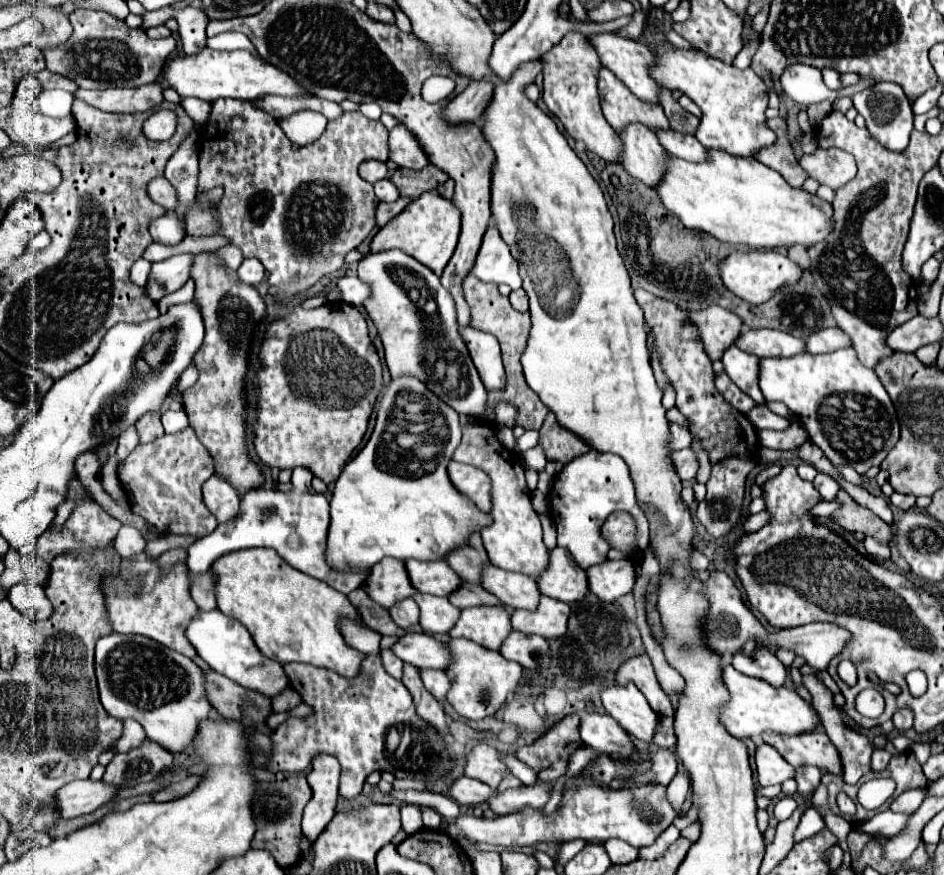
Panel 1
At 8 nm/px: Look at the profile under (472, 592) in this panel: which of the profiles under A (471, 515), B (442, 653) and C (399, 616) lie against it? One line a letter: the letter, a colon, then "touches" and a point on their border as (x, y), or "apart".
A: apart
B: apart
C: apart

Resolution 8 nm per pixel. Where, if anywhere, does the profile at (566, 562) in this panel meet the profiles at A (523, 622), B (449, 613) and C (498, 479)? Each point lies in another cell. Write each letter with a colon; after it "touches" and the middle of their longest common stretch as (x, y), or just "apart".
A: touches (556, 599)
B: apart
C: touches (546, 566)

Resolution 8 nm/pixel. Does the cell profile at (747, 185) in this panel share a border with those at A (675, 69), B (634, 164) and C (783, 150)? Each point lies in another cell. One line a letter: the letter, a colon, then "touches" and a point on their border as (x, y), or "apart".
A: touches (730, 153)
B: touches (664, 171)
C: touches (778, 173)

